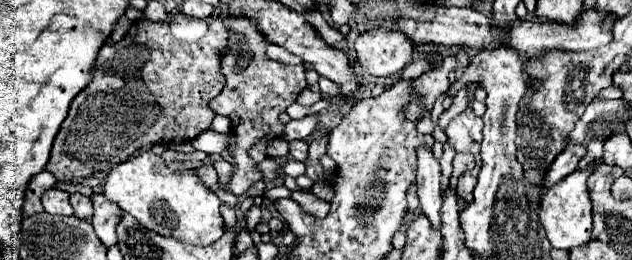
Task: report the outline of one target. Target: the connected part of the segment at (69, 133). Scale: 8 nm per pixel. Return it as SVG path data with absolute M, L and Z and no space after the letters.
M144 19L134 22L128 30L128 34L134 34L134 42L106 42L96 56L90 84L76 94L68 118L62 122L58 138L54 138L46 170L50 170L58 182L76 182L94 174L106 174L106 170L128 160L138 150L154 144L188 142L206 132L216 116L208 104L224 86L220 74L220 48L226 42L226 34L222 32L224 26L220 20L214 24L216 26L212 26L208 36L200 42L176 42L167 21Z

